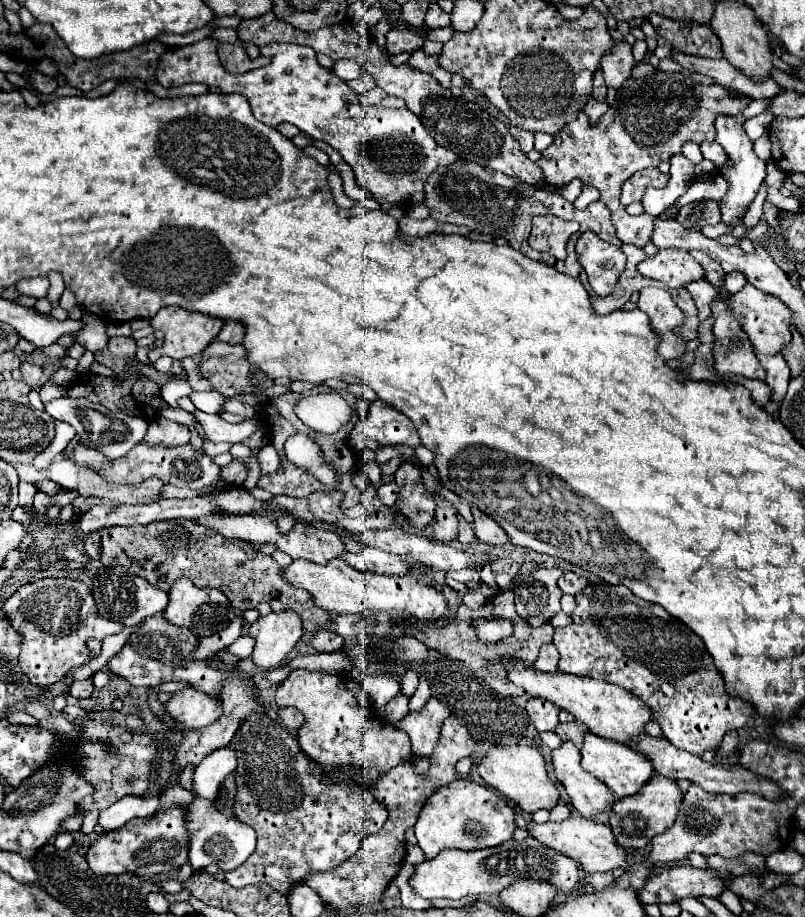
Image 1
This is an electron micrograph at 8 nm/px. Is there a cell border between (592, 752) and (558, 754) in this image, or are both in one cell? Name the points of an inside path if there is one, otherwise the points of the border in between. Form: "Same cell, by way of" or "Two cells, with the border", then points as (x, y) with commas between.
Two cells, with the border (580, 750), (583, 769), (599, 779), (600, 782), (605, 783), (612, 791), (616, 800)

